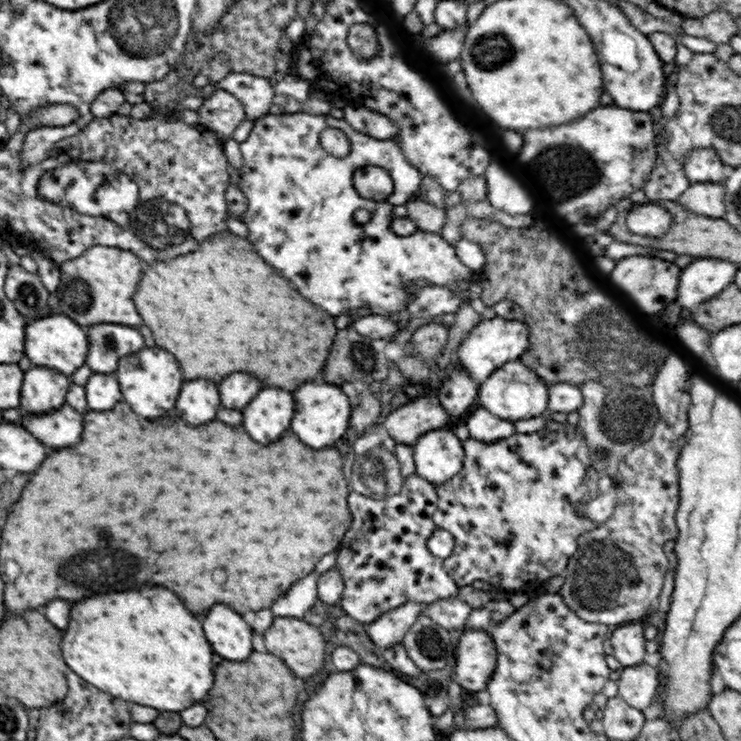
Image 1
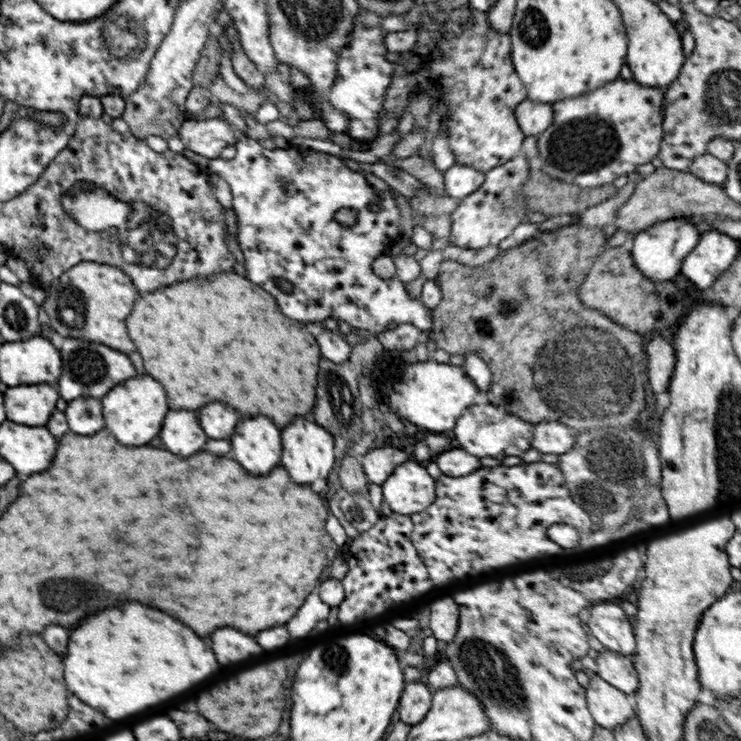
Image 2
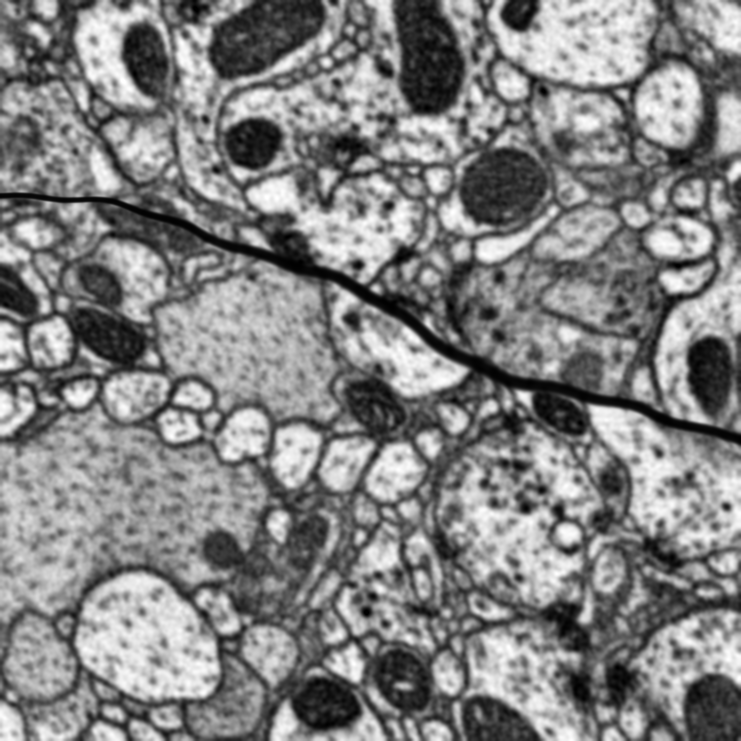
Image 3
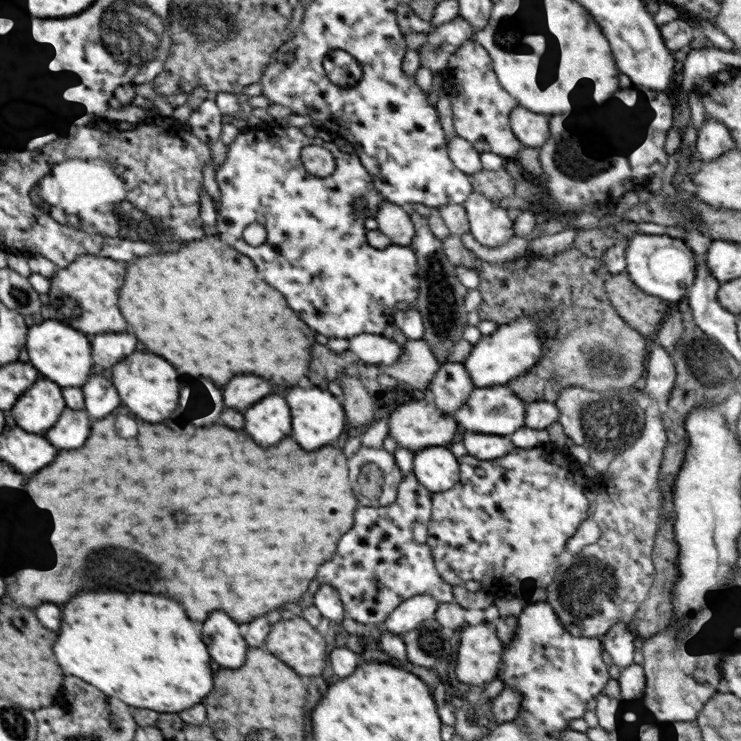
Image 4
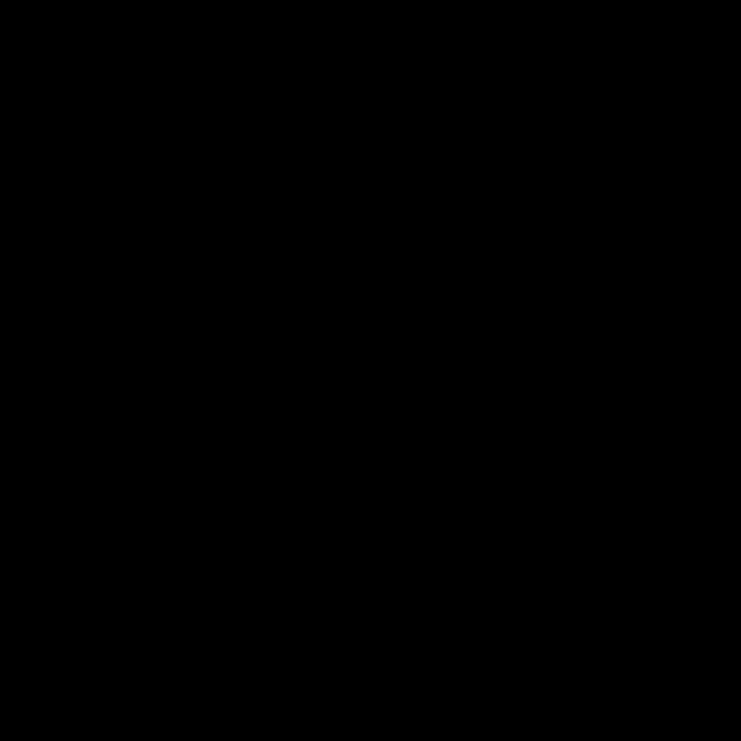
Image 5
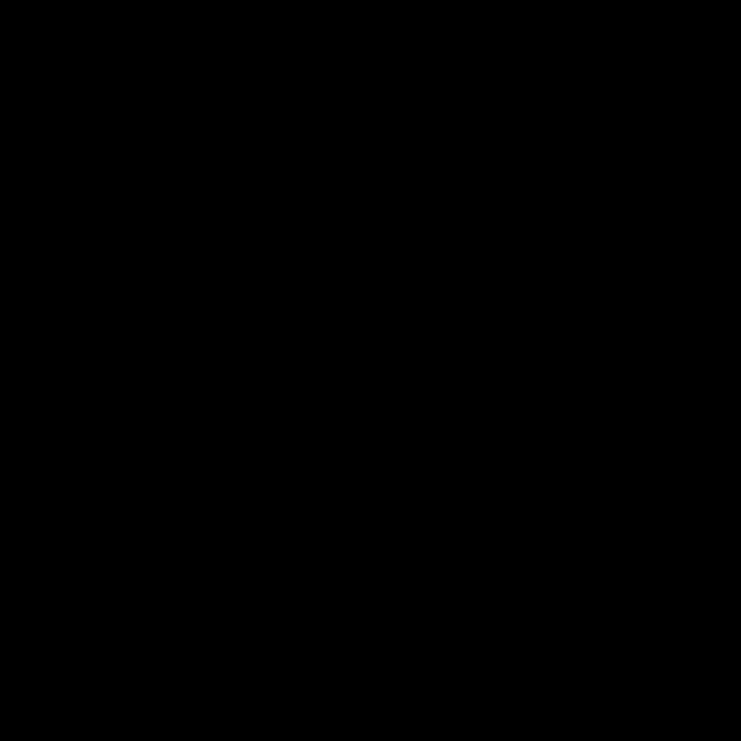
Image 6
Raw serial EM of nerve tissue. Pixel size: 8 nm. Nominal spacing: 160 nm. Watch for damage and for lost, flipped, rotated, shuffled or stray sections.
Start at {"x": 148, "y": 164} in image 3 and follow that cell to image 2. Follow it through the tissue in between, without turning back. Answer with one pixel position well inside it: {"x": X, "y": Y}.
{"x": 158, "y": 110}

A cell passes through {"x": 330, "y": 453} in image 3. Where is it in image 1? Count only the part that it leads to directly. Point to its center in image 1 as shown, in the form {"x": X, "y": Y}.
{"x": 409, "y": 424}

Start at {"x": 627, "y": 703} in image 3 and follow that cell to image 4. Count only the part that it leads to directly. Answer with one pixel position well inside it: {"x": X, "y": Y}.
{"x": 620, "y": 641}

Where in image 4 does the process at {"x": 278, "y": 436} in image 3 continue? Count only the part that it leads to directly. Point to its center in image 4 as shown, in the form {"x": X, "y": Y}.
{"x": 319, "y": 418}

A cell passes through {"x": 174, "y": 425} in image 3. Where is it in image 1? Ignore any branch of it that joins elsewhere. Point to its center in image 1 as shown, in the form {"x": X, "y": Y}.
{"x": 199, "y": 402}

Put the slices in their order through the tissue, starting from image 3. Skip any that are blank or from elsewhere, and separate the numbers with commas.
3, 2, 1, 4

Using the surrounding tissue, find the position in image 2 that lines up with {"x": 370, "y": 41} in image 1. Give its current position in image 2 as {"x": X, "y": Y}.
{"x": 351, "y": 89}

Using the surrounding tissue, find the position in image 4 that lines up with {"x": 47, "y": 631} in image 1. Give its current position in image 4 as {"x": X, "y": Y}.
{"x": 44, "y": 634}

